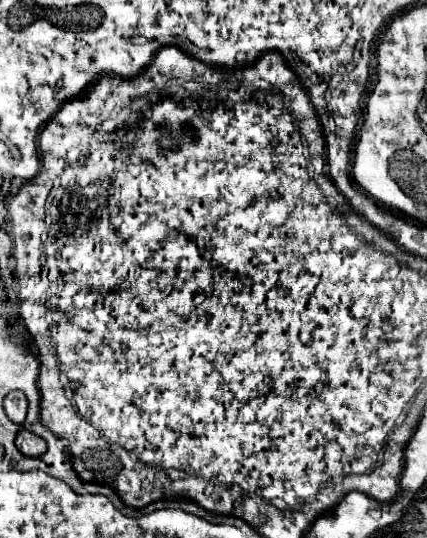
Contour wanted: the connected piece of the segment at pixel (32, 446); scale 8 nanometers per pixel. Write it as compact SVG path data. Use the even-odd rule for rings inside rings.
M20 429L16 435L16 447L26 455L26 457L42 457L46 453L46 441L26 429Z

